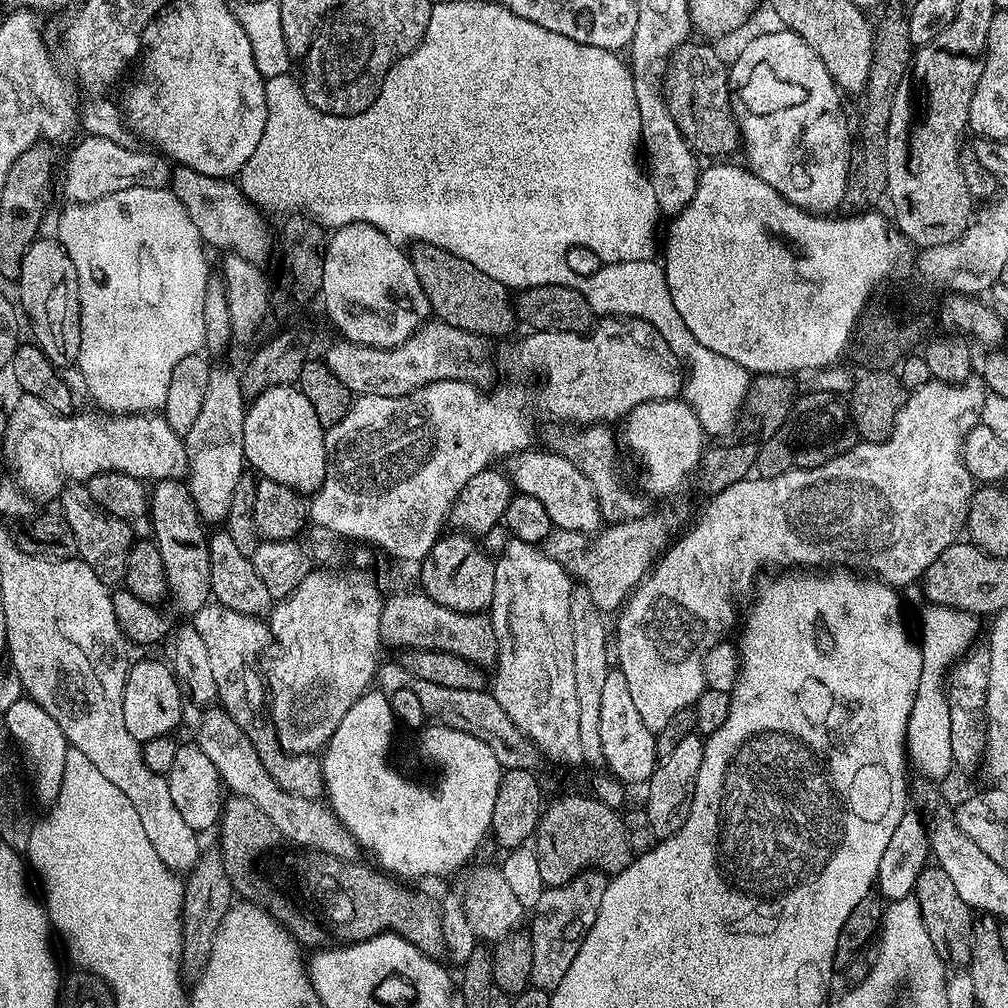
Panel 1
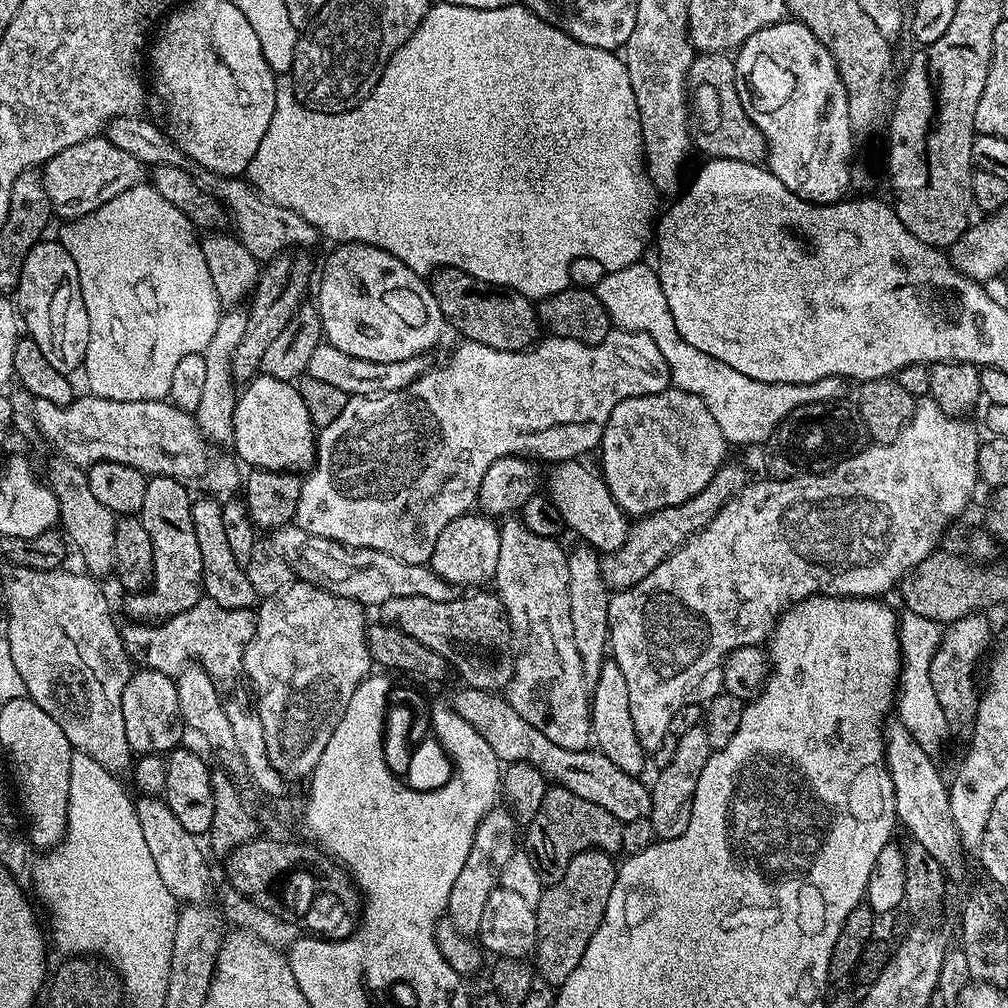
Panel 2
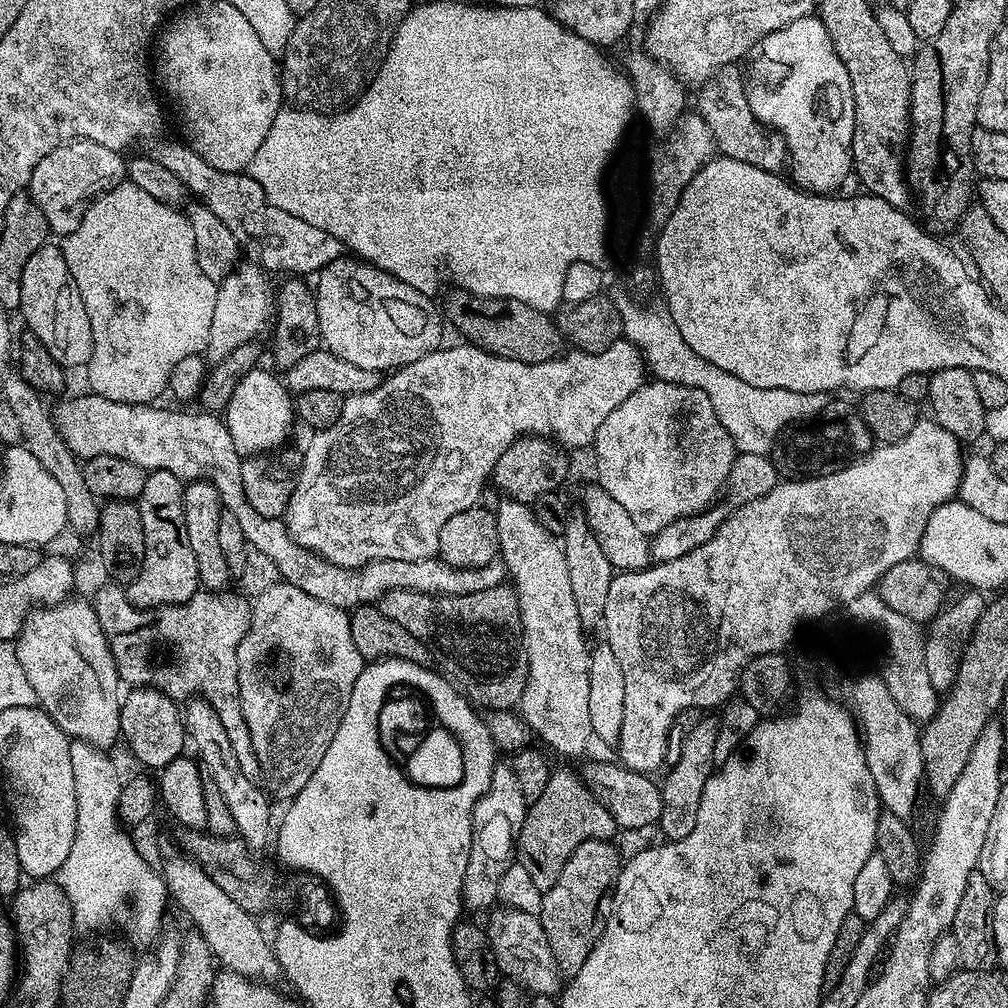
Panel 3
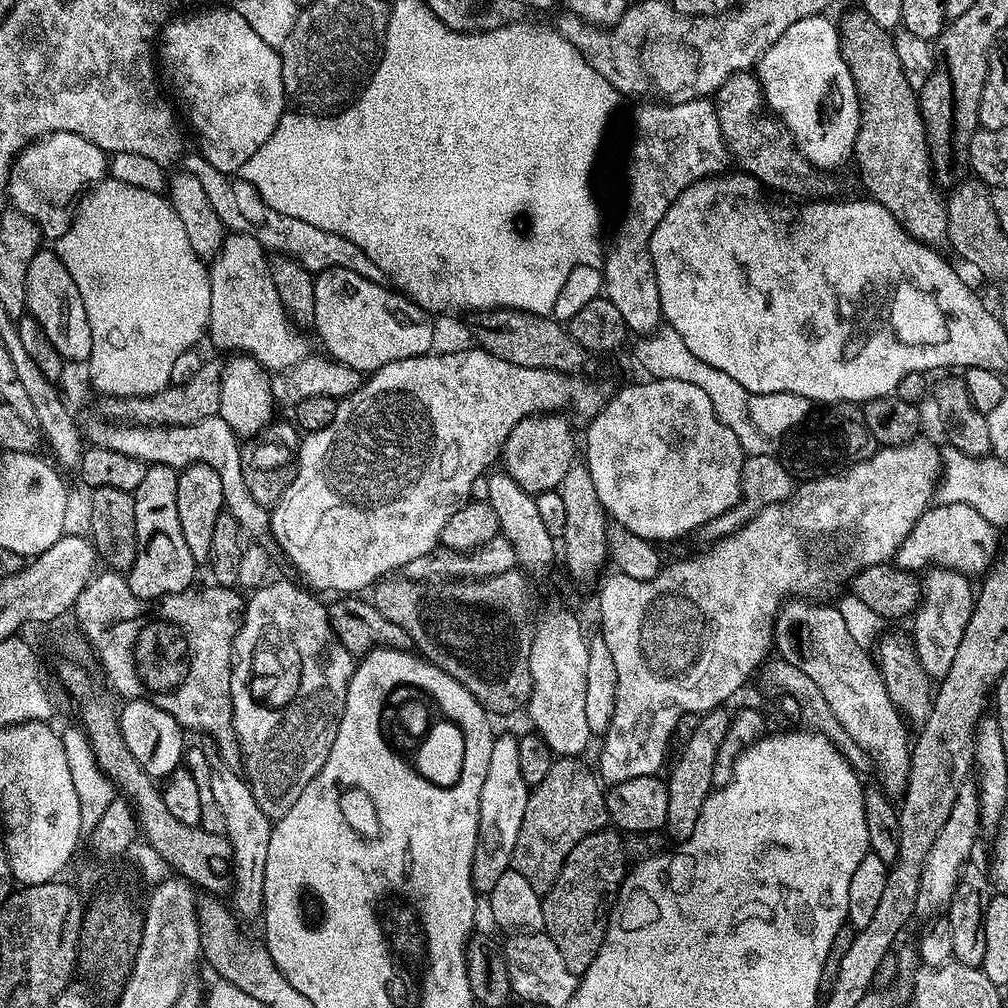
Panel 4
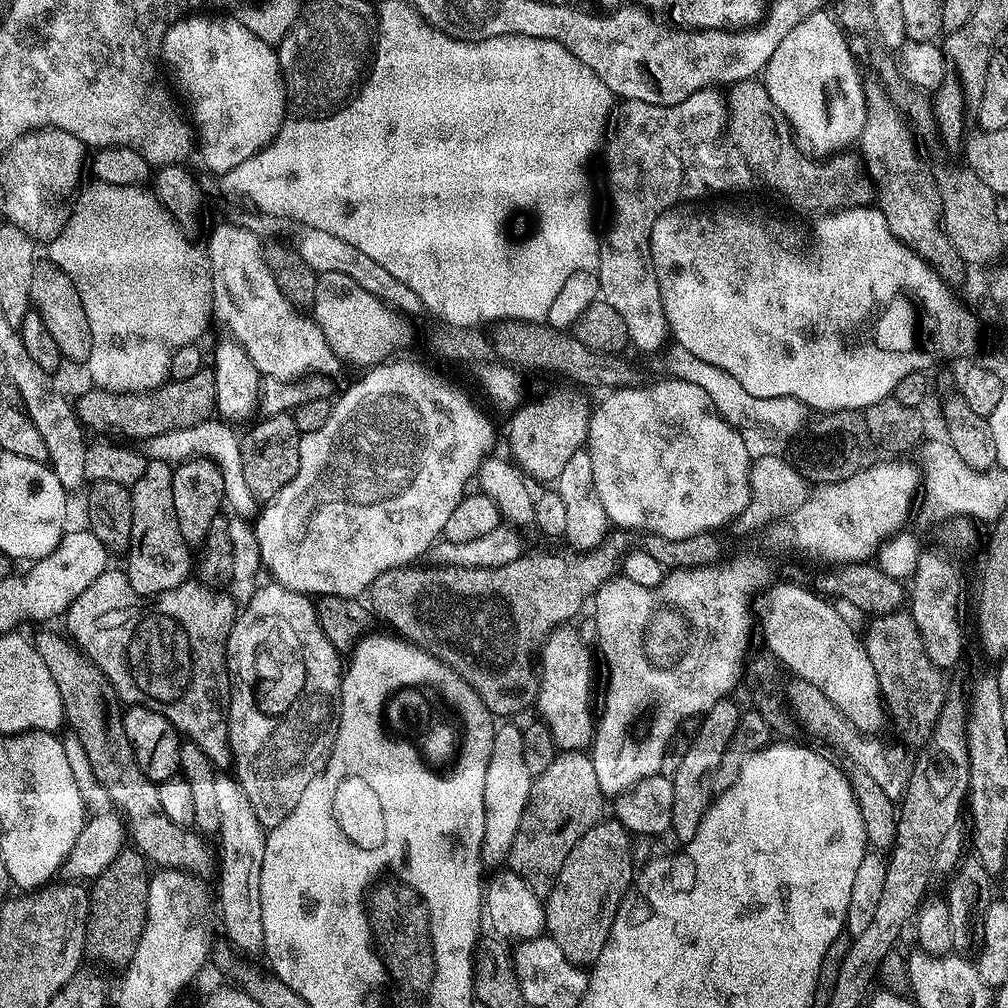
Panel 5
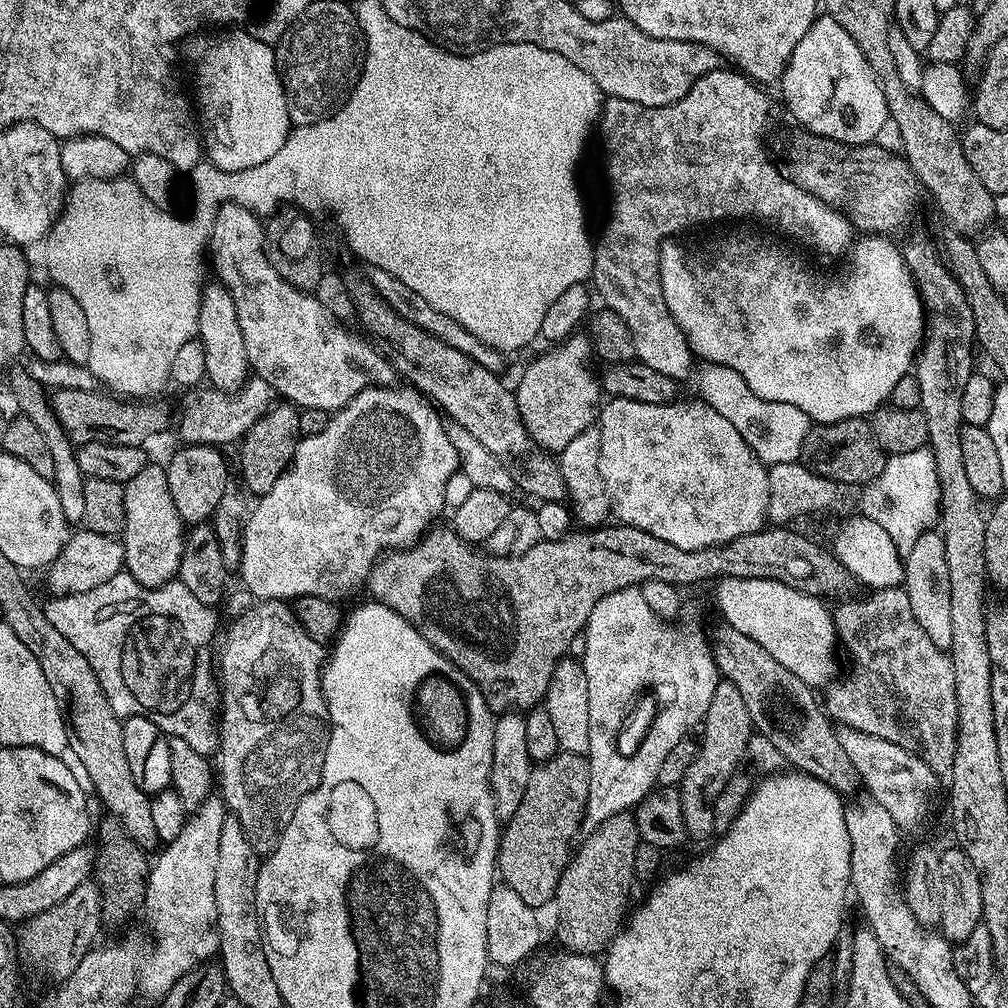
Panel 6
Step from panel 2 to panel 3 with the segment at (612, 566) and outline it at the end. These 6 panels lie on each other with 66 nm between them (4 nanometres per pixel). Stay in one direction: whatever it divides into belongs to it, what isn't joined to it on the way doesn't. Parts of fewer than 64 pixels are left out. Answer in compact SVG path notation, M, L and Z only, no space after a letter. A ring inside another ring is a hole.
M740 452L734 466L730 466L728 483L722 498L717 499L716 503L711 504L706 510L690 514L686 518L678 518L661 532L655 533L651 541L651 559L656 562L670 562L674 558L682 558L682 554L690 554L690 550L698 550L698 546L710 542L710 538L718 534L718 528L722 526L722 522L726 522L726 518L730 518L732 512L762 498L777 482L777 470L767 455Z

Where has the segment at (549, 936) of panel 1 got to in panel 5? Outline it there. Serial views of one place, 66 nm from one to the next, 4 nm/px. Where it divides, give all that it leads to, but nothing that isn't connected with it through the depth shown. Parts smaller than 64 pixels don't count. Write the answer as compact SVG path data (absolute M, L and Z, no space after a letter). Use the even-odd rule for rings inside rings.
M601 818L578 838L574 850L566 854L556 884L546 897L544 927L571 964L591 966L596 963L598 954L602 954L602 946L606 946L610 938L620 904L634 880L632 843L633 837L619 820Z

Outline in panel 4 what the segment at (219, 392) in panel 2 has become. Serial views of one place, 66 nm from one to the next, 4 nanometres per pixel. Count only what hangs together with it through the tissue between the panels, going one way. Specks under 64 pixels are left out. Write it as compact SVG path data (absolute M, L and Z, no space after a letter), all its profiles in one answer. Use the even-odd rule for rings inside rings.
M234 232L225 235L224 244L220 247L220 253L216 255L216 259L211 261L210 264L210 279L208 281L208 293L210 294L210 318L208 319L207 335L212 336L212 340L220 348L232 348L228 350L235 350L240 354L247 354L252 356L258 363L266 370L271 370L273 373L279 374L287 369L292 368L298 362L309 359L310 352L308 352L308 340L304 336L299 336L297 325L293 324L288 311L282 306L278 290L274 290L274 278L272 277L272 270L270 267L269 257L266 255L266 249L262 247L256 239L252 236L247 236L241 232Z

